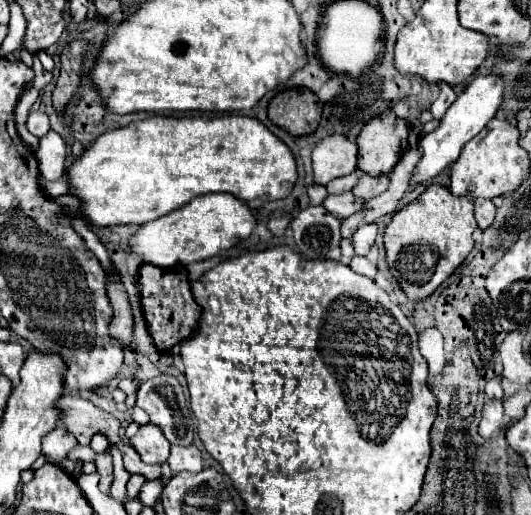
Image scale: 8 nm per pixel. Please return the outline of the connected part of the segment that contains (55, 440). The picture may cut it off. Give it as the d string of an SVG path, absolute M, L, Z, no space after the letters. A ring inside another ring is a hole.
M57 426L55 430L51 430L51 434L43 438L43 454L53 462L61 462L61 460L67 460L67 454L77 444L79 442L77 438L73 438L73 434L69 434L63 426Z

